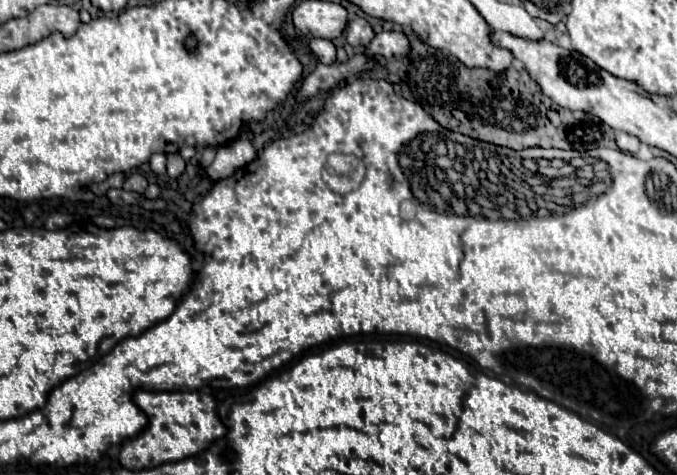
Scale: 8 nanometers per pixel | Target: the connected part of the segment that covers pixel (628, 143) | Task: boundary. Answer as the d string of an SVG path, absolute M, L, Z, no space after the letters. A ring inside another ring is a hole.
M622 133L616 136L616 144L620 150L636 154L639 150L640 141L635 136Z

